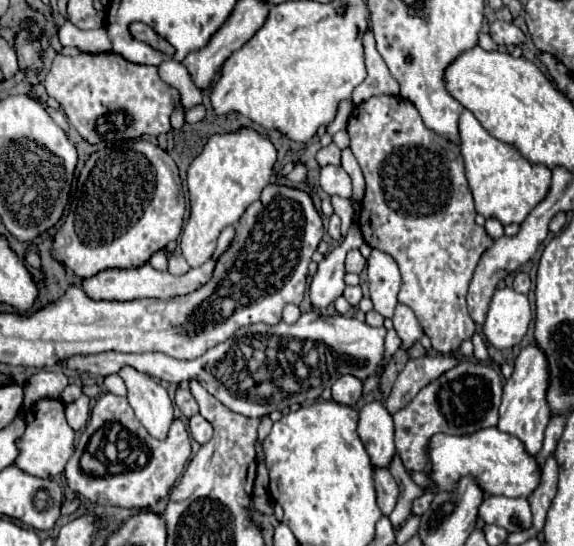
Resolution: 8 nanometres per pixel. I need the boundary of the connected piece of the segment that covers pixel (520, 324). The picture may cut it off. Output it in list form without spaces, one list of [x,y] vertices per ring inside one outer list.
[[[511,287],[493,293],[483,325],[483,337],[495,349],[511,349],[529,329],[531,307],[527,295]]]

